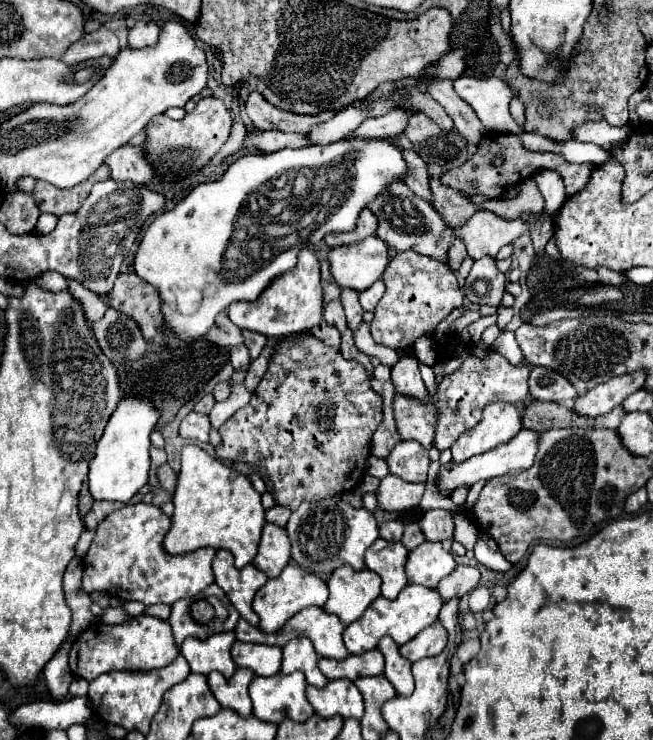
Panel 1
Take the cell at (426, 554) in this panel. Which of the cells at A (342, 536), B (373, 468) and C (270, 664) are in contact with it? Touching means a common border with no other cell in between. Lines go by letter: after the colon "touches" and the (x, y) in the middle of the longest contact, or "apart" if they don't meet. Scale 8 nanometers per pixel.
A: apart
B: apart
C: apart

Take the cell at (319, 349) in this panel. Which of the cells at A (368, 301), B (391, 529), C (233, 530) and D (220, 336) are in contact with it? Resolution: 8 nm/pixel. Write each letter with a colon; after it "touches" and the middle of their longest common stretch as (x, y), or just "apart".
A: apart
B: apart
C: touches (222, 461)
D: apart

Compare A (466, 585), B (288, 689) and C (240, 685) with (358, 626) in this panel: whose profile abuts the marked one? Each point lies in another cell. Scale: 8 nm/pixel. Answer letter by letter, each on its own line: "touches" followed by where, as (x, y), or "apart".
A: touches (439, 594)
B: apart
C: apart

